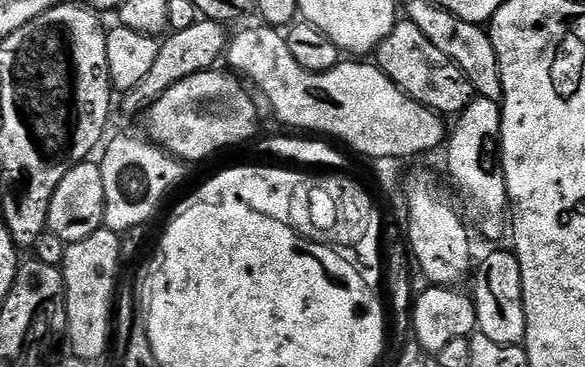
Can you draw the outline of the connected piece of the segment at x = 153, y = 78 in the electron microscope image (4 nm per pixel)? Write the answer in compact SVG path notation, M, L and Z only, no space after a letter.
M199 19L196 24L187 27L184 31L171 32L160 44L160 55L156 55L156 63L152 71L148 71L148 75L135 89L125 90L123 97L126 98L122 101L123 111L141 114L151 101L161 97L164 91L168 91L168 87L180 83L180 79L188 79L188 75L196 75L204 69L215 68L221 57L223 60L228 49L226 29L227 26L221 21Z

